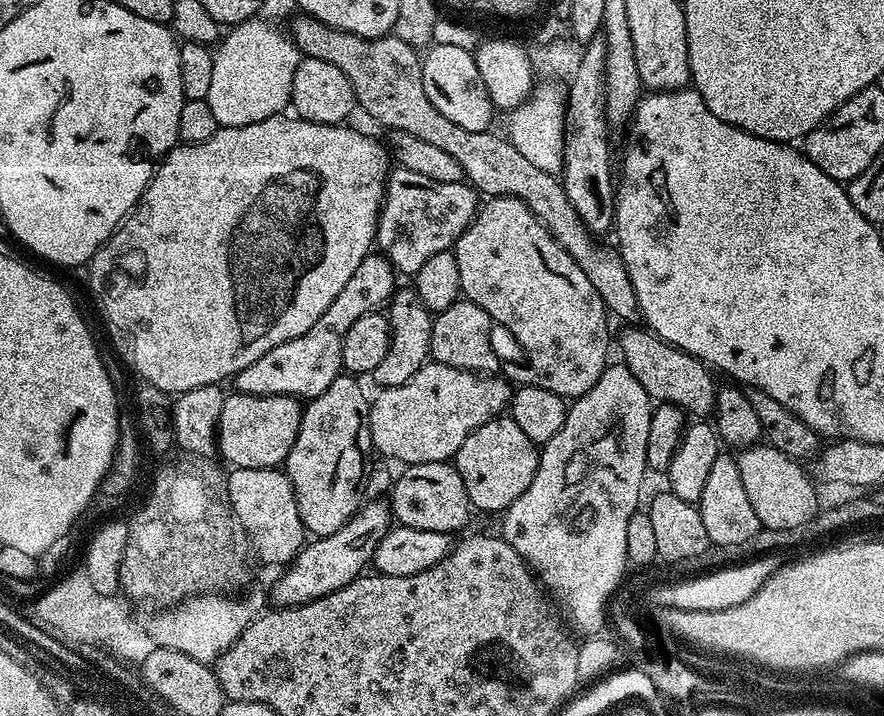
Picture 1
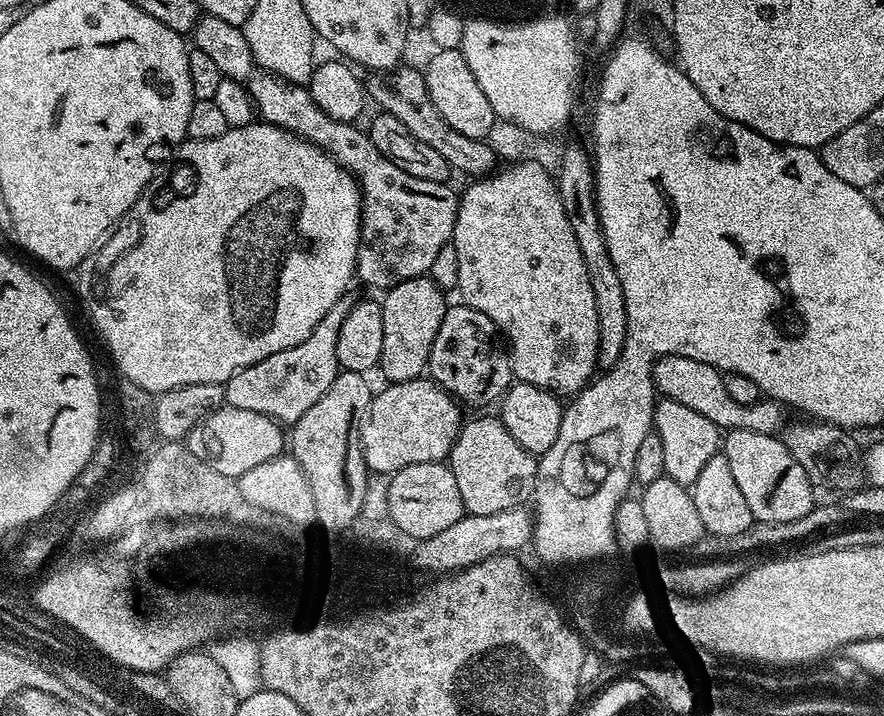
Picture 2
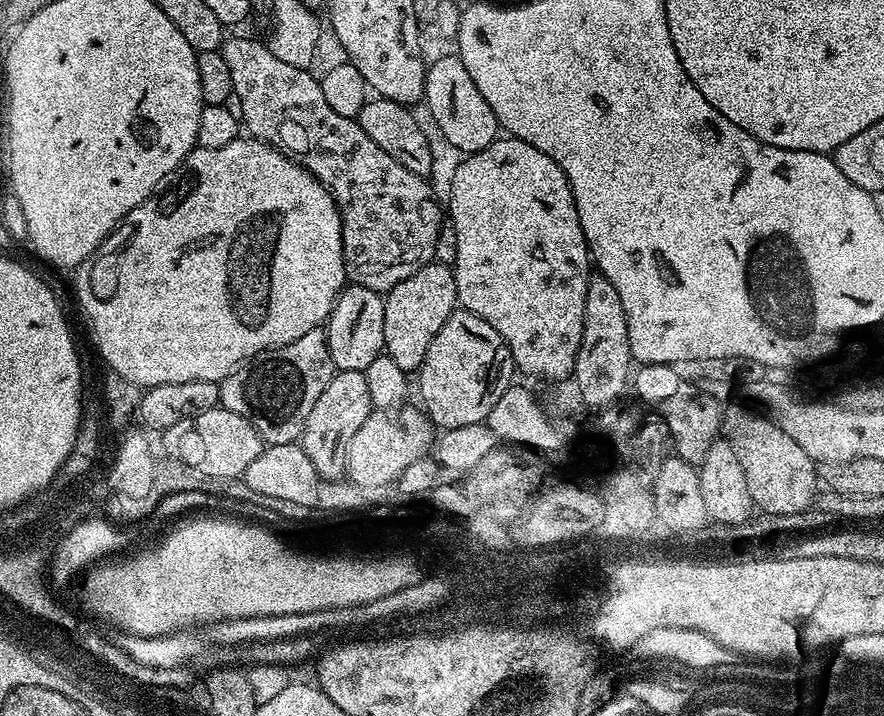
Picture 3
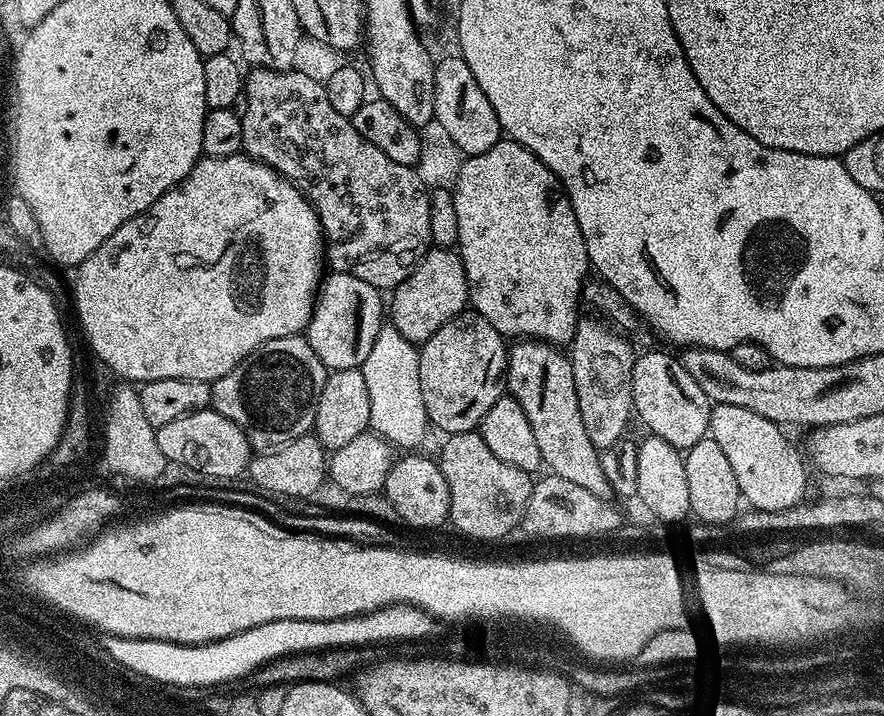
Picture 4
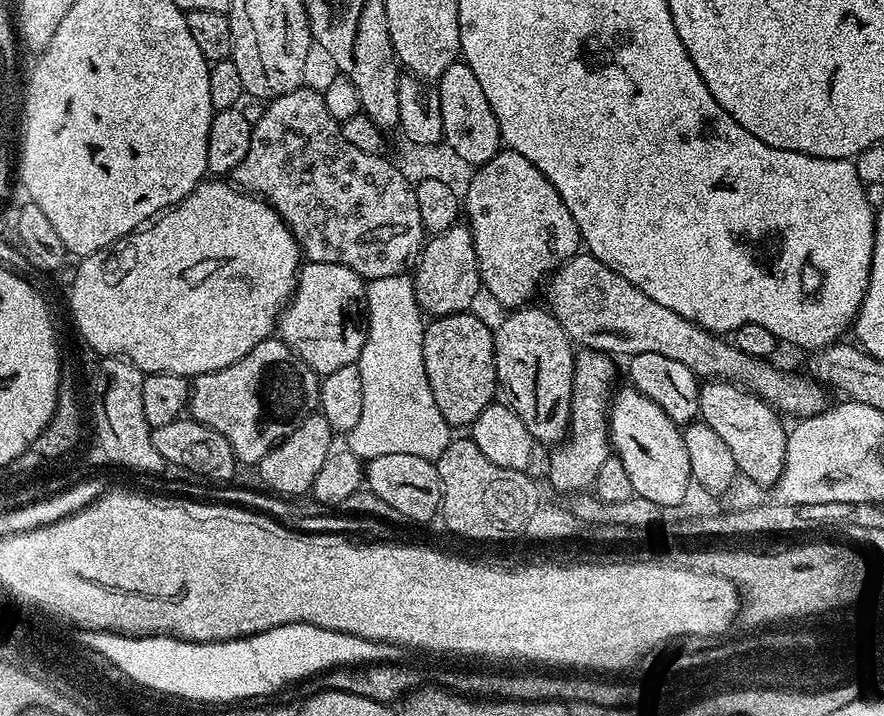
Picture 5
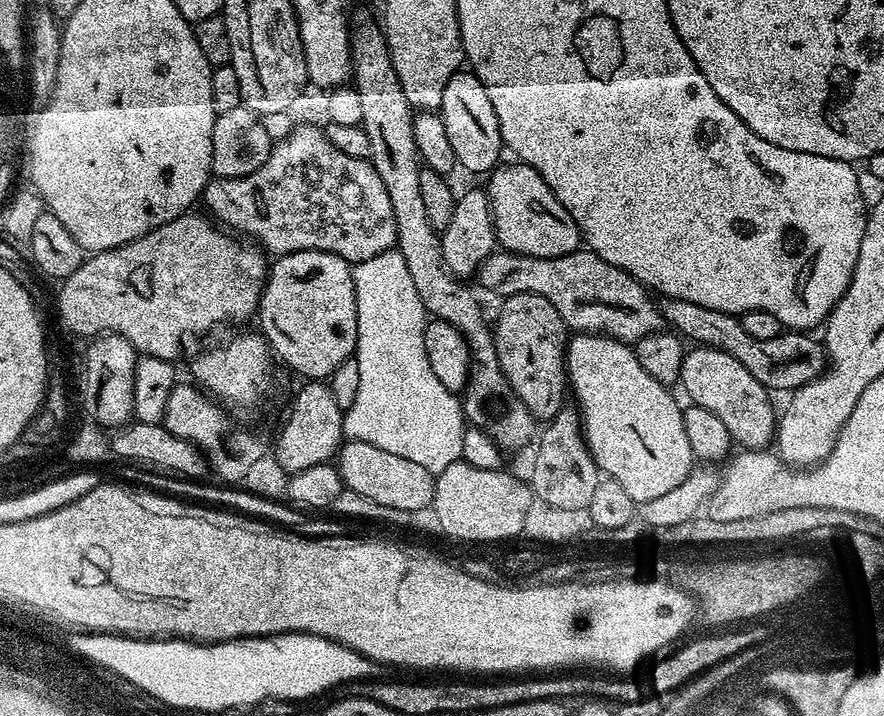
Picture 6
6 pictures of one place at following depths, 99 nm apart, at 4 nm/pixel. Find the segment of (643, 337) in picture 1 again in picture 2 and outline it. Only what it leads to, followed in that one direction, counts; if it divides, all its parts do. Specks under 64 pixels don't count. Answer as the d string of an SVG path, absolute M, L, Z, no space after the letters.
M663 356L652 365L650 379L655 391L663 399L682 402L682 406L690 406L702 418L710 418L714 426L722 430L741 428L742 430L754 430L758 434L776 434L786 424L785 405L776 400L761 398L755 404L743 404L734 402L730 393L726 391L725 373L719 368L710 366L706 362L698 362L698 358L682 358L681 356Z

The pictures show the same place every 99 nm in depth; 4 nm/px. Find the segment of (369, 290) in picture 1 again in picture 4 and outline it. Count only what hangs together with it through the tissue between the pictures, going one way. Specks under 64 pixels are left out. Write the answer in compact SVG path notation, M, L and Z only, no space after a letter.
M303 335L267 340L241 364L236 364L230 374L211 381L211 407L222 414L222 418L230 418L230 422L247 432L253 449L281 448L313 431L318 398L328 373L329 369L314 354Z

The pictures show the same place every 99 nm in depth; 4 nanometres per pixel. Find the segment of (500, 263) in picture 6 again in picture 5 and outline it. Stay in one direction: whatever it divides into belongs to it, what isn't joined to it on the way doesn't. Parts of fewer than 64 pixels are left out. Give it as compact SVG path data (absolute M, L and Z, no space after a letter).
M587 254L571 256L561 268L557 268L552 273L547 284L549 300L547 303L550 305L550 311L564 327L573 345L583 346L594 352L615 354L617 357L624 356L623 358L631 358L638 354L662 354L665 358L674 358L674 362L682 362L682 366L686 366L686 370L693 372L701 381L726 380L729 384L739 384L741 388L763 398L767 404L772 405L785 417L817 416L829 407L830 399L828 400L827 396L829 393L825 385L816 383L804 374L795 376L792 372L779 372L772 362L750 358L750 354L742 354L742 350L738 350L735 343L728 341L727 344L724 341L727 339L723 335L707 332L702 326L682 318L682 314L674 314L674 310L666 310L666 306L654 302L654 298L646 298L642 290L626 282L622 274L614 274L614 270L598 262L598 258Z

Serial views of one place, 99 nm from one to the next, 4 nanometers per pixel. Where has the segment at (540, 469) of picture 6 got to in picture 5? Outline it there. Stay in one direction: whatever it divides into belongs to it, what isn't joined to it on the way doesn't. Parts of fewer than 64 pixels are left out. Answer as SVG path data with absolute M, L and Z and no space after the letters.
M576 352L568 434L562 446L557 447L553 451L557 452L548 460L548 480L560 492L583 493L591 489L598 478L598 470L610 455L608 417L614 389L617 387L615 362L617 363L607 352Z

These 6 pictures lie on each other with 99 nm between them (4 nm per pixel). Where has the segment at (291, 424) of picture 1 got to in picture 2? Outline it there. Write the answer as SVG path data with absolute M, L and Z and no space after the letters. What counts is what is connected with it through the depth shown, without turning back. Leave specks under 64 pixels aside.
M221 406L190 429L186 445L190 454L211 469L238 478L253 466L262 466L262 462L270 462L270 458L281 455L286 448L286 432L271 416L258 414L258 410Z

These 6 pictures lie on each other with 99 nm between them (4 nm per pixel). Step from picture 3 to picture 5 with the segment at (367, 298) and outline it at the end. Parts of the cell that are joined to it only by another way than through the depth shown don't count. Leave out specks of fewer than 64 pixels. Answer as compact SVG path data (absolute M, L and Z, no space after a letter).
M334 262L305 263L296 277L292 299L280 316L279 339L321 378L357 363L368 333L367 293L364 277L346 266Z

